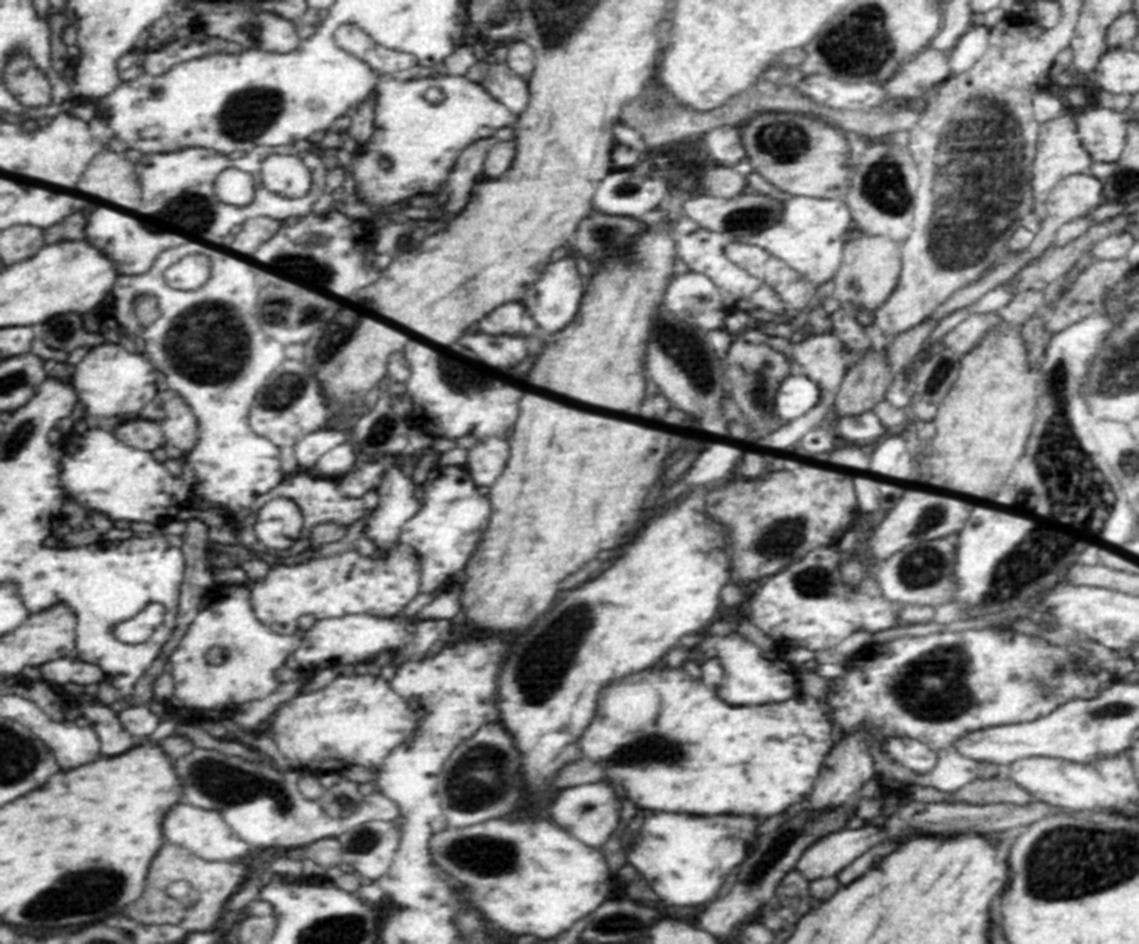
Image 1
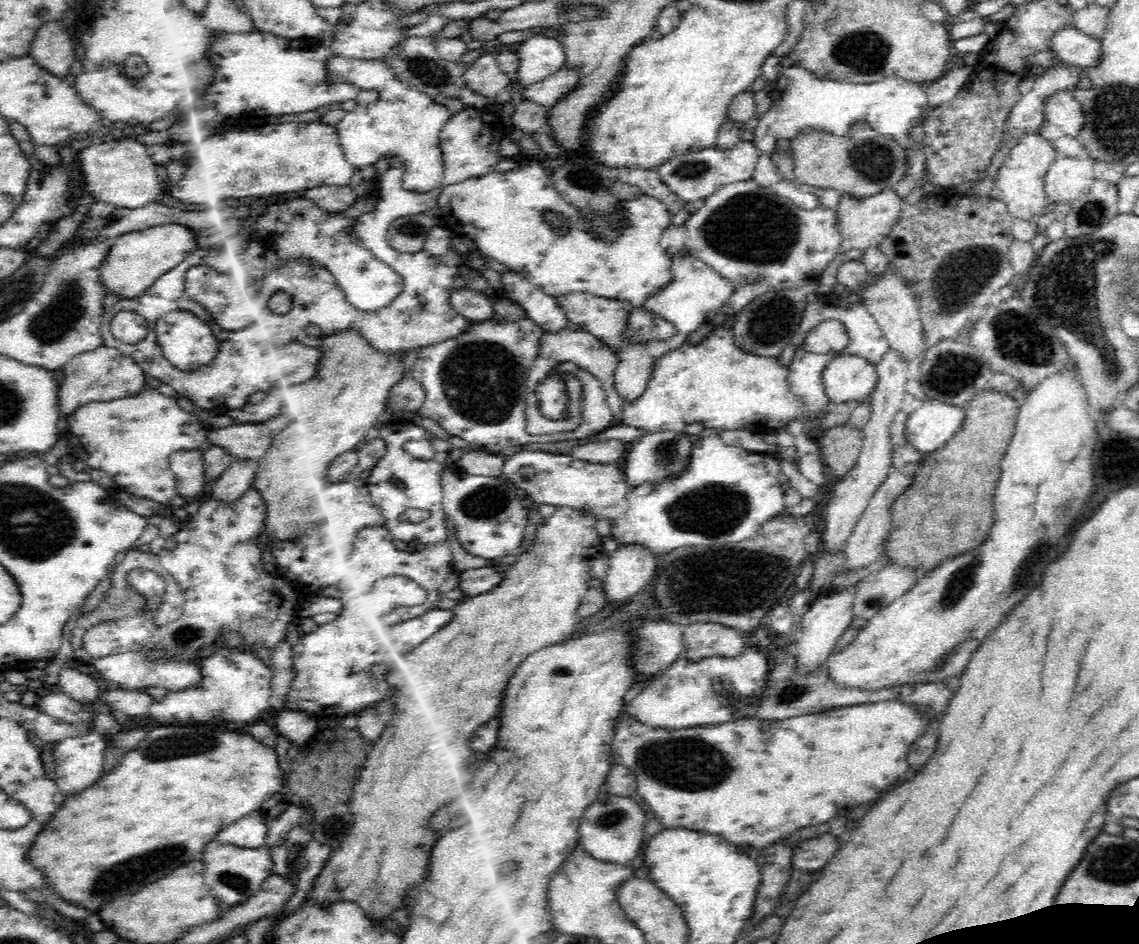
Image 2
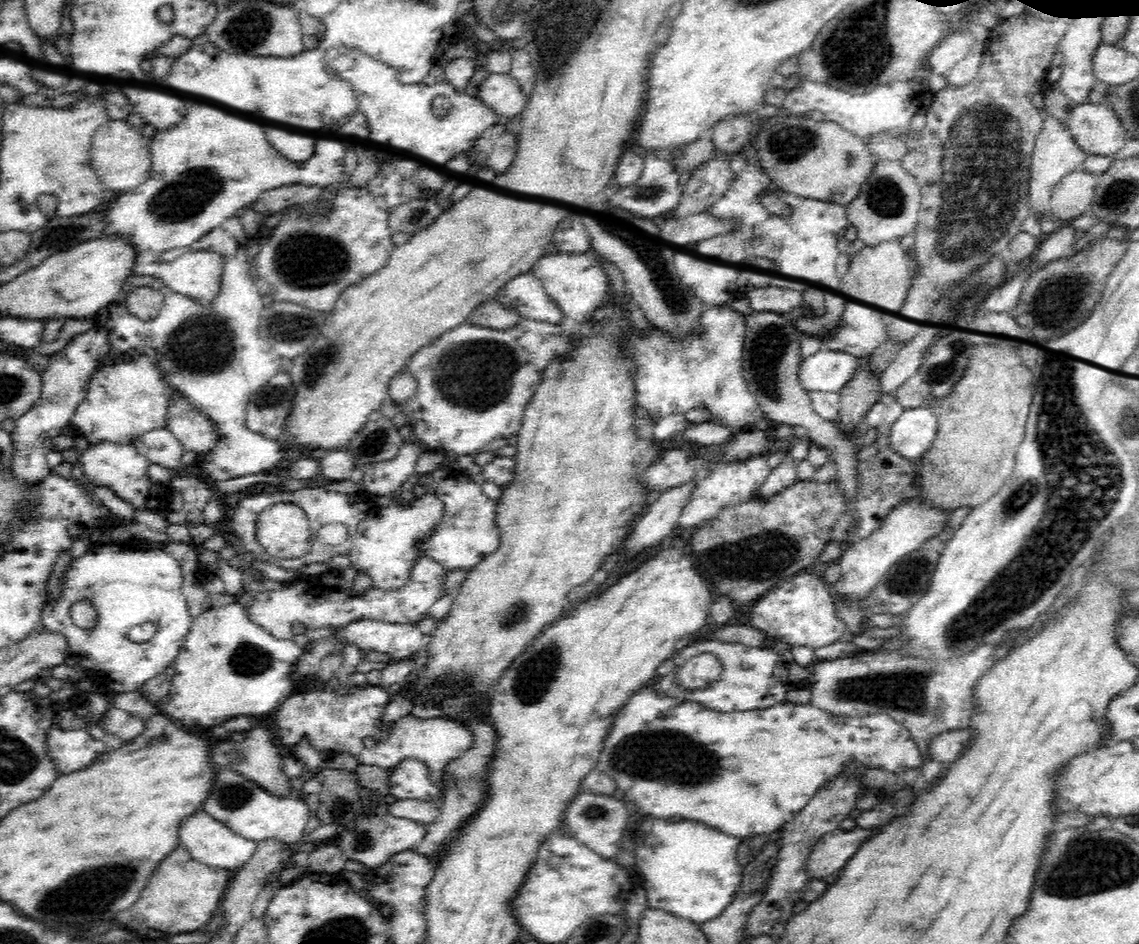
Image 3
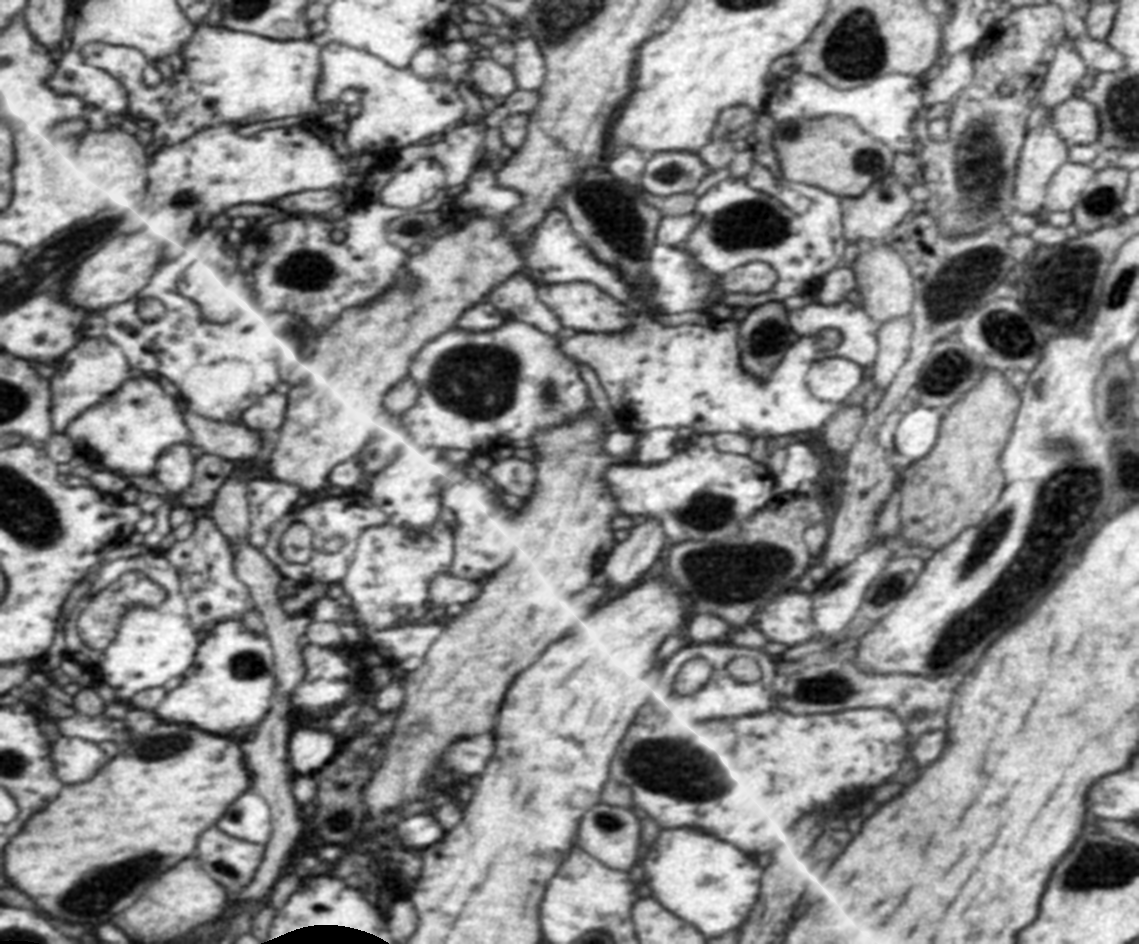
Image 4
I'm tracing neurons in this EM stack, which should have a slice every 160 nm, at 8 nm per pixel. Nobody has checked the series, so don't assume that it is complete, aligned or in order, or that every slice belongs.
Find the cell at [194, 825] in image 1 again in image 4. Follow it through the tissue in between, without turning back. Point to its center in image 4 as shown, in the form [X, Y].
[232, 861]

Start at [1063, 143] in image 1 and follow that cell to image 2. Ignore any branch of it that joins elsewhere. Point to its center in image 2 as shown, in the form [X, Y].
[1021, 183]

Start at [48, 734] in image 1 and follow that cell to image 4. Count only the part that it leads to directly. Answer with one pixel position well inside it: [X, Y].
[76, 760]

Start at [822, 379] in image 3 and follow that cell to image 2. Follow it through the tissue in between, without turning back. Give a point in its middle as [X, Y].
[849, 379]

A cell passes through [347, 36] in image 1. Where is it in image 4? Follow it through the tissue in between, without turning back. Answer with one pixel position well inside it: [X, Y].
[400, 109]

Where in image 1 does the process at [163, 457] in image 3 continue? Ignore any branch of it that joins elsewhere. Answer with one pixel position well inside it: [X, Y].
[141, 435]

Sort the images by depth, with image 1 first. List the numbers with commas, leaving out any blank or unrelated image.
1, 3, 4, 2

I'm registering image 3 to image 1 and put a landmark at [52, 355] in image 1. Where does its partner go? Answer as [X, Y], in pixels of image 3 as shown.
[51, 357]

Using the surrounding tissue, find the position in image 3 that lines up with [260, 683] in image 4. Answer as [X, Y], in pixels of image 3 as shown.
[257, 677]

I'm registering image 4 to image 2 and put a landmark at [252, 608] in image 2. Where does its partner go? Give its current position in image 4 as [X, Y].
[254, 606]

